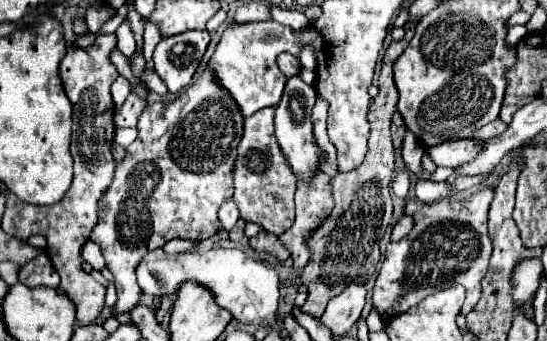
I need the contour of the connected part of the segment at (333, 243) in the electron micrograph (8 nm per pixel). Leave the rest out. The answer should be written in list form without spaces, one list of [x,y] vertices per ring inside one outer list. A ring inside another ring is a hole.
[[[409,21],[405,25],[405,37],[397,43],[391,43],[381,61],[381,77],[379,77],[379,95],[373,99],[367,121],[371,125],[369,135],[369,151],[365,161],[349,171],[337,173],[331,177],[331,193],[335,199],[335,207],[317,229],[311,231],[305,245],[311,251],[311,259],[301,273],[303,285],[307,285],[307,301],[301,307],[305,313],[313,317],[321,317],[325,305],[339,295],[351,283],[367,283],[377,269],[381,259],[381,239],[389,227],[393,203],[391,203],[391,179],[393,179],[393,143],[391,143],[391,115],[397,109],[397,89],[393,83],[393,61],[407,49],[417,21]]]

